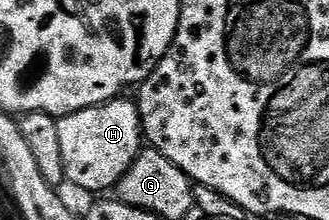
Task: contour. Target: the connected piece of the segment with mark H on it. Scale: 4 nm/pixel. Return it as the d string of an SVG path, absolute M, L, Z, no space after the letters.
M120 96L112 100L112 102L106 102L105 104L97 104L93 108L85 108L81 112L73 112L72 114L66 114L65 117L58 119L57 121L57 133L61 139L61 157L65 164L65 179L68 183L72 182L79 190L107 190L110 188L118 187L119 181L125 176L125 172L129 172L129 168L133 164L133 160L137 160L141 147L144 145L145 139L143 136L143 125L139 119L139 108L134 101L131 102L127 99L127 96Z

